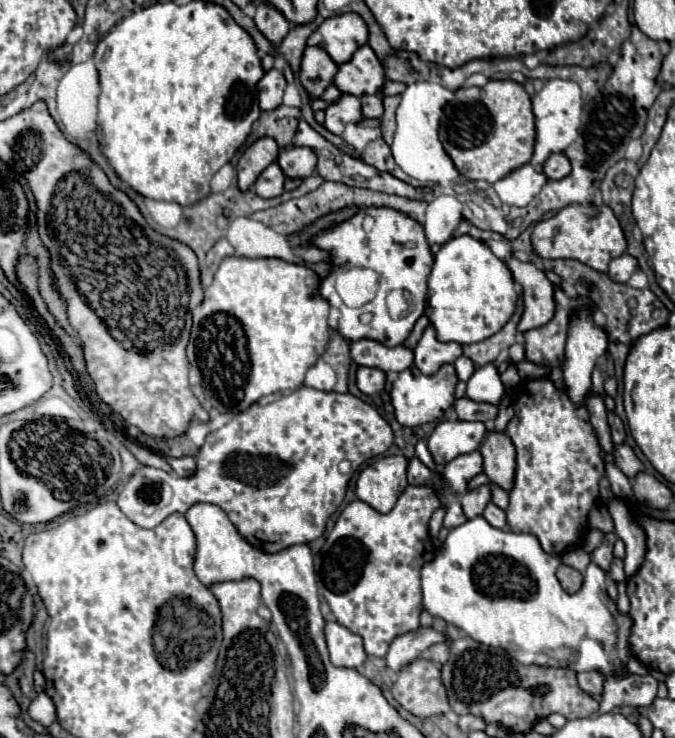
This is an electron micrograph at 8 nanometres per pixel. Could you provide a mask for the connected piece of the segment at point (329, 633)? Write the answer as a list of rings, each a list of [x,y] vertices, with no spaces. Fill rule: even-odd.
[[[326,623],[326,643],[336,667],[362,667],[368,659],[362,639],[340,623]]]

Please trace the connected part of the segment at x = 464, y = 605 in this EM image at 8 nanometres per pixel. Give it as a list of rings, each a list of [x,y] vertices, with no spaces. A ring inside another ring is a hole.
[[[474,517],[460,527],[450,529],[442,549],[426,563],[420,571],[422,605],[432,617],[440,617],[446,623],[462,629],[474,641],[486,647],[500,647],[514,659],[526,665],[538,667],[566,667],[574,673],[580,671],[600,671],[604,675],[604,709],[620,707],[648,707],[656,699],[658,681],[652,675],[632,675],[626,671],[626,661],[632,651],[622,647],[622,655],[616,653],[618,629],[622,625],[622,645],[628,643],[632,619],[618,611],[616,603],[606,593],[606,573],[594,565],[594,577],[588,575],[590,583],[582,591],[570,595],[566,593],[558,579],[558,557],[542,551],[538,537],[528,533],[514,533],[496,529],[486,523],[484,517]]]

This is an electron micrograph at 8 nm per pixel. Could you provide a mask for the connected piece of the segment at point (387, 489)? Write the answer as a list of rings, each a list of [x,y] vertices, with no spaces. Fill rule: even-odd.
[[[402,455],[382,457],[360,471],[356,497],[380,513],[390,513],[400,493],[406,489],[408,459]]]

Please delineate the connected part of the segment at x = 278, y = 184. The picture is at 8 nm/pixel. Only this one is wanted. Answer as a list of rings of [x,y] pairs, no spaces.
[[[272,163],[262,171],[252,189],[260,197],[278,197],[284,193],[284,179],[284,171],[278,167],[278,163]]]

